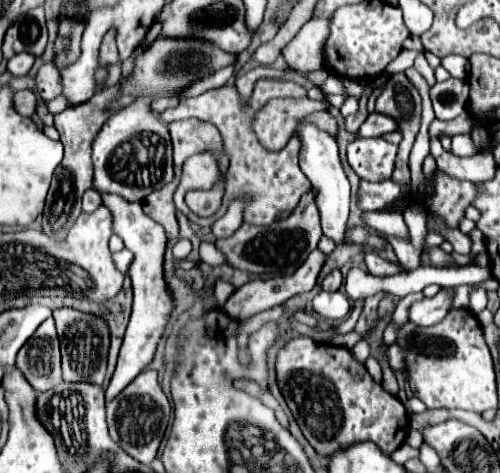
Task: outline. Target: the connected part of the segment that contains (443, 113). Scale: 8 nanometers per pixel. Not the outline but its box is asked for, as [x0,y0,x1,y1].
[430,78,468,120]

